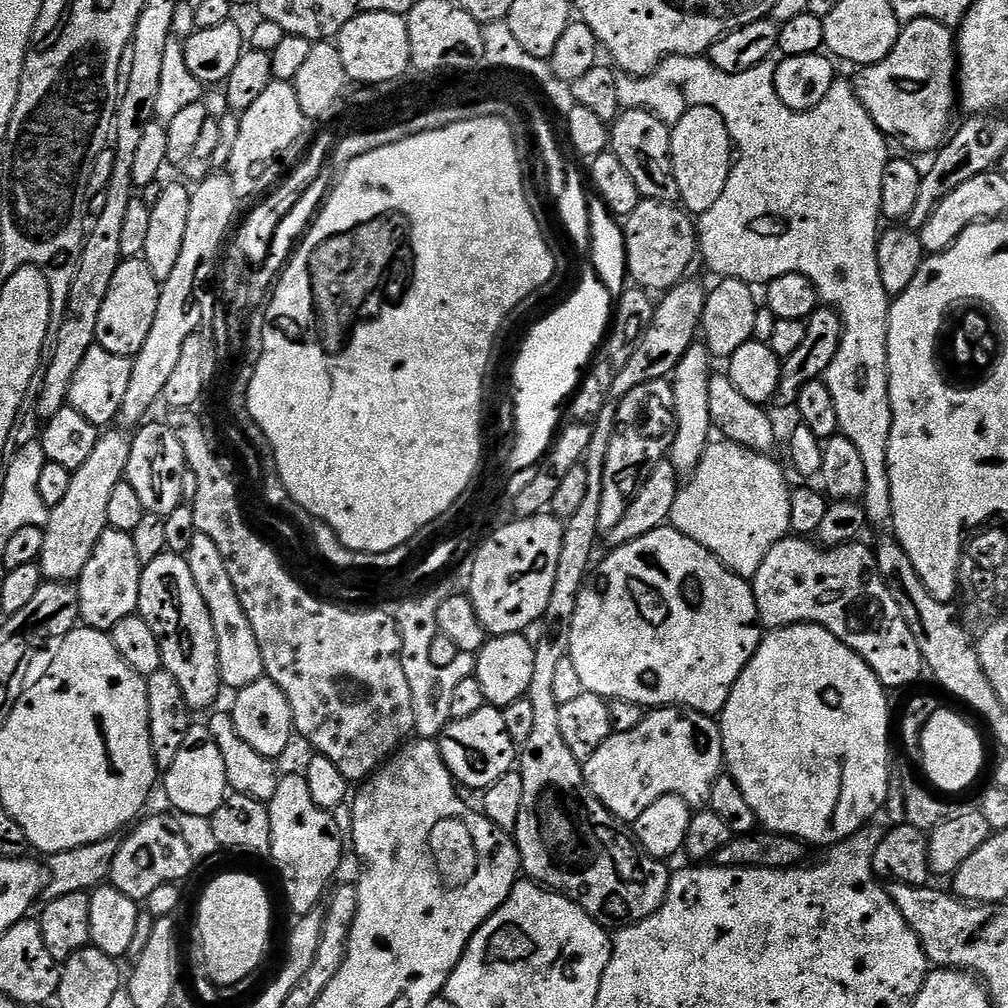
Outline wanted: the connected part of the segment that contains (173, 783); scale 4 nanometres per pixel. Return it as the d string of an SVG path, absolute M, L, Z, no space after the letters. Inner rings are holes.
M194 726L186 734L186 742L178 749L178 758L170 766L166 780L168 800L177 808L177 813L211 818L216 813L216 808L222 806L229 791L226 770L222 766L222 754L218 751L218 746L214 746L214 734L210 734L208 727Z

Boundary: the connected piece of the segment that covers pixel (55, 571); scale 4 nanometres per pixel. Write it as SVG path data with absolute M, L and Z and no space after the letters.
M105 431L101 435L90 458L86 458L80 469L72 473L70 487L62 497L62 502L58 502L58 506L54 506L48 513L48 525L43 528L42 554L38 561L45 581L79 581L82 570L86 570L86 562L90 562L90 554L94 554L94 546L98 546L98 538L109 528L106 505L110 502L114 486L125 479L132 445L127 431L115 431Z

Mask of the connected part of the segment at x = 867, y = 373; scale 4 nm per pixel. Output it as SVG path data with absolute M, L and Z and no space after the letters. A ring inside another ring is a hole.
M667 56L665 60L660 63L648 76L630 76L627 74L617 75L618 82L618 102L621 109L627 110L629 108L641 108L647 112L653 112L661 122L666 125L676 124L681 118L682 114L686 114L686 110L690 110L694 106L710 106L714 110L718 110L718 114L722 114L722 122L726 122L726 130L730 134L735 151L738 153L738 159L732 165L732 173L730 178L726 178L726 190L722 194L722 198L718 198L718 202L714 202L714 206L710 206L710 210L706 210L700 217L698 217L698 256L710 271L716 275L716 278L723 278L726 280L743 280L749 286L766 286L774 278L782 278L782 274L802 274L806 278L810 278L810 282L815 286L816 291L820 293L820 299L826 305L829 304L829 309L834 310L835 315L840 317L840 327L844 329L840 345L838 346L838 354L834 354L834 362L830 362L827 372L824 373L822 379L828 385L830 395L834 398L834 410L838 410L838 422L840 423L840 432L846 438L850 438L850 442L854 442L854 446L858 446L858 454L862 454L862 462L866 462L866 490L862 497L862 503L868 509L869 525L875 524L887 525L892 519L892 499L890 498L890 478L888 477L888 443L890 442L890 430L892 429L892 411L890 410L890 394L888 393L888 309L890 307L890 297L888 291L882 286L882 274L878 274L878 254L876 253L876 241L878 233L882 228L882 217L880 215L880 203L882 202L882 170L886 170L890 159L888 153L889 141L886 139L883 132L878 130L878 126L874 122L874 118L870 118L870 114L866 114L866 106L862 106L862 102L858 98L853 81L851 79L844 80L844 78L837 78L834 86L830 86L830 94L826 94L826 98L822 98L822 102L818 102L818 106L814 106L814 110L809 112L795 112L790 110L790 106L786 106L782 102L782 98L778 98L778 90L774 90L774 71L771 67L759 64L754 66L754 70L746 70L746 74L725 74L723 70L718 70L718 66L714 66L704 56Z

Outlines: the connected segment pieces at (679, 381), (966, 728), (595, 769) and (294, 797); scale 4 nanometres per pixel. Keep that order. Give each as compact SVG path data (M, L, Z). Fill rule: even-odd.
M697 342L690 346L690 350L686 350L686 354L682 354L676 371L670 377L676 411L676 433L670 462L680 474L691 474L696 469L714 436L714 425L710 418L710 382L714 375L712 364L714 365L714 357L707 344Z
M937 710L934 718L926 722L920 735L919 763L924 763L923 775L927 783L944 794L964 792L980 776L984 768L984 744L980 736L956 712ZM936 787L936 788L935 788ZM944 791L944 792L943 792Z
M653 708L634 730L613 732L589 760L583 761L582 767L588 790L621 822L635 822L646 806L654 806L663 796L677 796L685 800L689 808L700 810L707 805L710 790L714 790L714 782L725 767L720 725L713 717L692 708Z
M281 776L278 790L274 790L274 798L267 801L267 806L272 839L270 860L280 867L280 872L284 875L284 892L288 895L289 906L296 911L297 917L302 917L317 911L319 904L316 903L320 899L320 903L325 899L333 883L331 880L335 878L336 871L340 868L340 859L344 856L344 844L340 841L340 824L332 817L335 815L329 809L320 808L318 802L314 802L310 794L310 786L304 776Z

